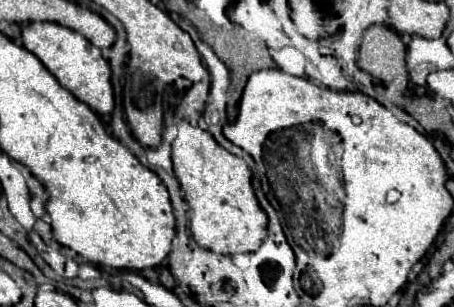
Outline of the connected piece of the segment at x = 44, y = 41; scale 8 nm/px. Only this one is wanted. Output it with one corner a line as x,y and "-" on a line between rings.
28,22
20,28
22,46
38,56
48,72
66,88
76,100
88,104
94,112
110,112
114,106
112,88
110,88
110,68
108,62
100,56
100,50
92,46
84,36
74,30
68,30
54,22

